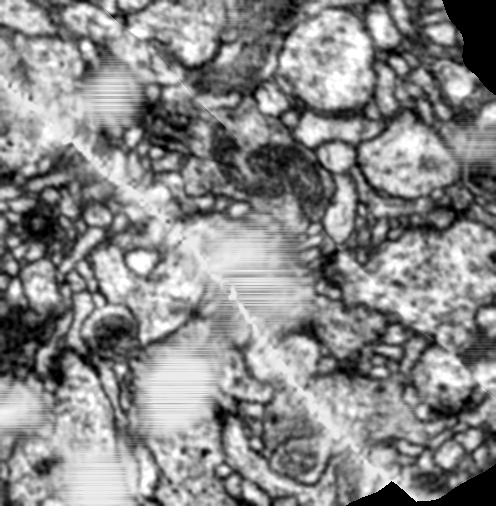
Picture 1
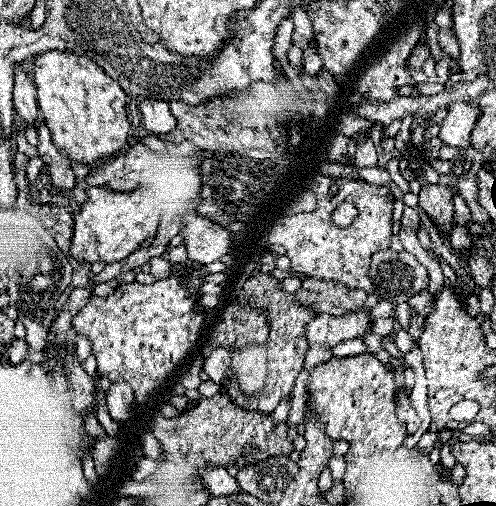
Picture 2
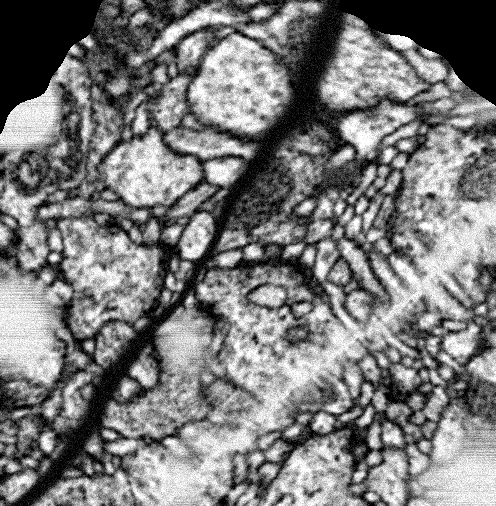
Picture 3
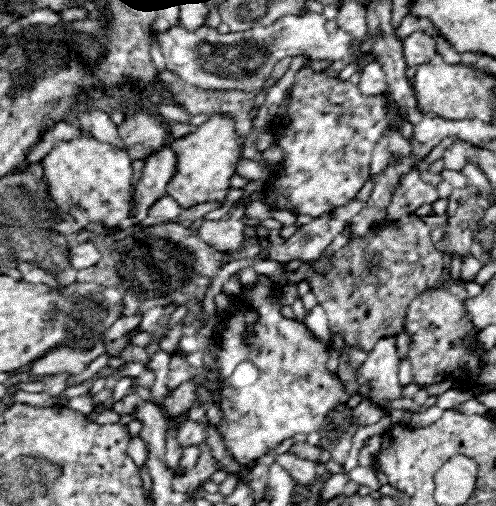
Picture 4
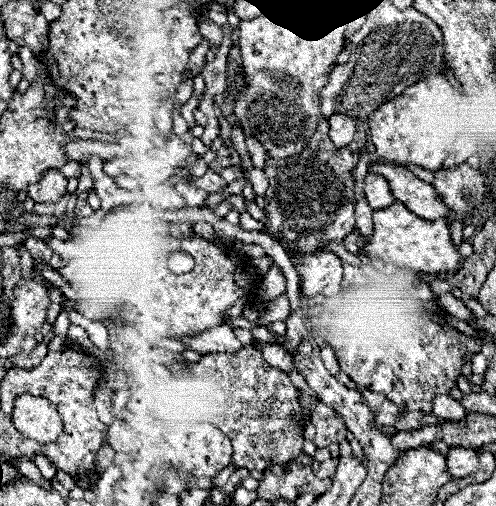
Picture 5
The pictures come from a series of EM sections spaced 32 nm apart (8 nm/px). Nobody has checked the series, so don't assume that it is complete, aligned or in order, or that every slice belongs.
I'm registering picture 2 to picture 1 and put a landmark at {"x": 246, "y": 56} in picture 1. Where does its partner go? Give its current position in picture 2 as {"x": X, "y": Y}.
{"x": 145, "y": 65}

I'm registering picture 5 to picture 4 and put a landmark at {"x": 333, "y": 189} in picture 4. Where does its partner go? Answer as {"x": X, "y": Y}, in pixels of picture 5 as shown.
{"x": 353, "y": 348}

